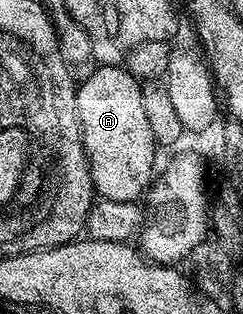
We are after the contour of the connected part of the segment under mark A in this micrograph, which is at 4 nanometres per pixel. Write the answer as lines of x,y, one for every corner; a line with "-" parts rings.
94,71
78,84
76,113
96,192
109,202
142,200
143,190
152,186
156,174
157,144
141,102
140,80
132,75
127,79
107,79

